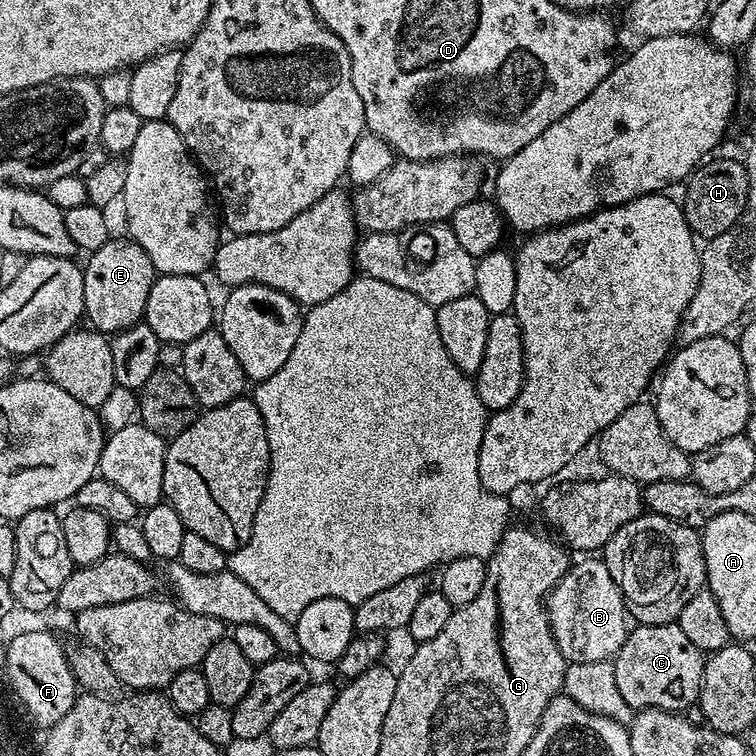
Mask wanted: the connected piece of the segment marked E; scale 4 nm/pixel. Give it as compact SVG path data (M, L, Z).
M109 238L83 265L84 316L95 331L105 334L121 332L143 321L146 298L150 298L150 286L158 275L146 250L131 238L123 239Z

